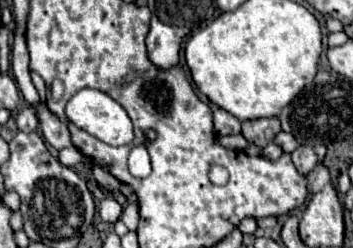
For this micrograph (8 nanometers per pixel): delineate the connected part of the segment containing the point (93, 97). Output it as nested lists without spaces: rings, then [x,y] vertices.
[[[80,89],[68,101],[66,115],[76,127],[108,145],[128,145],[134,141],[130,117],[122,105],[98,89]]]

